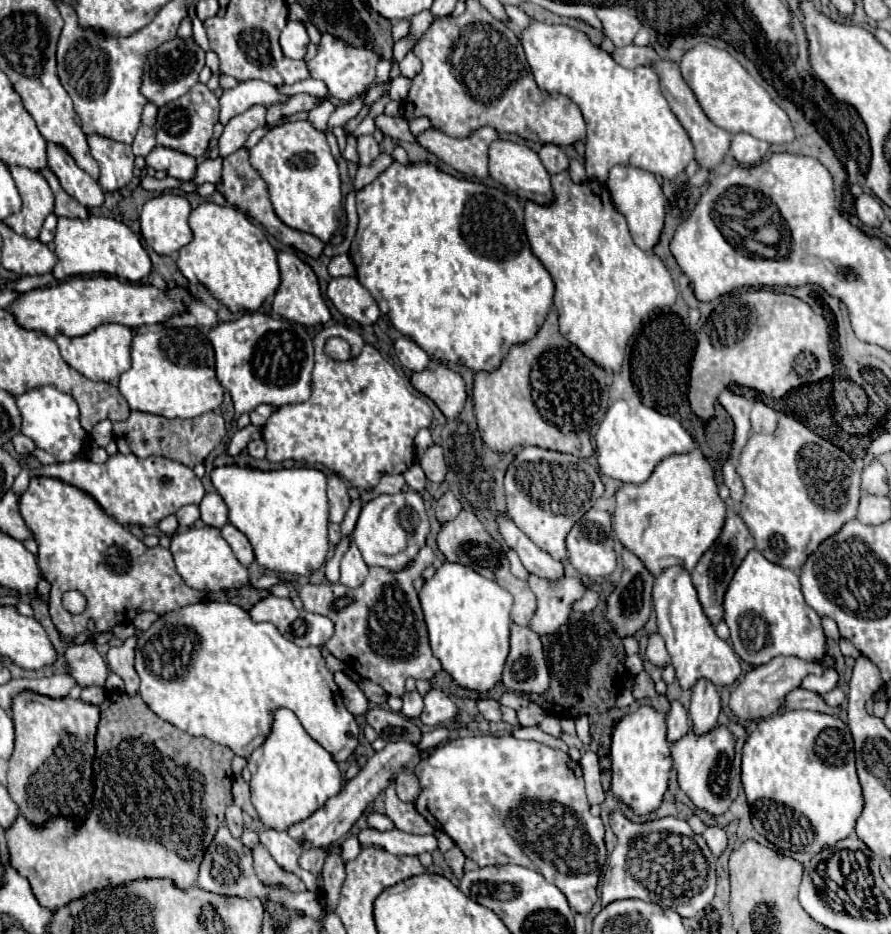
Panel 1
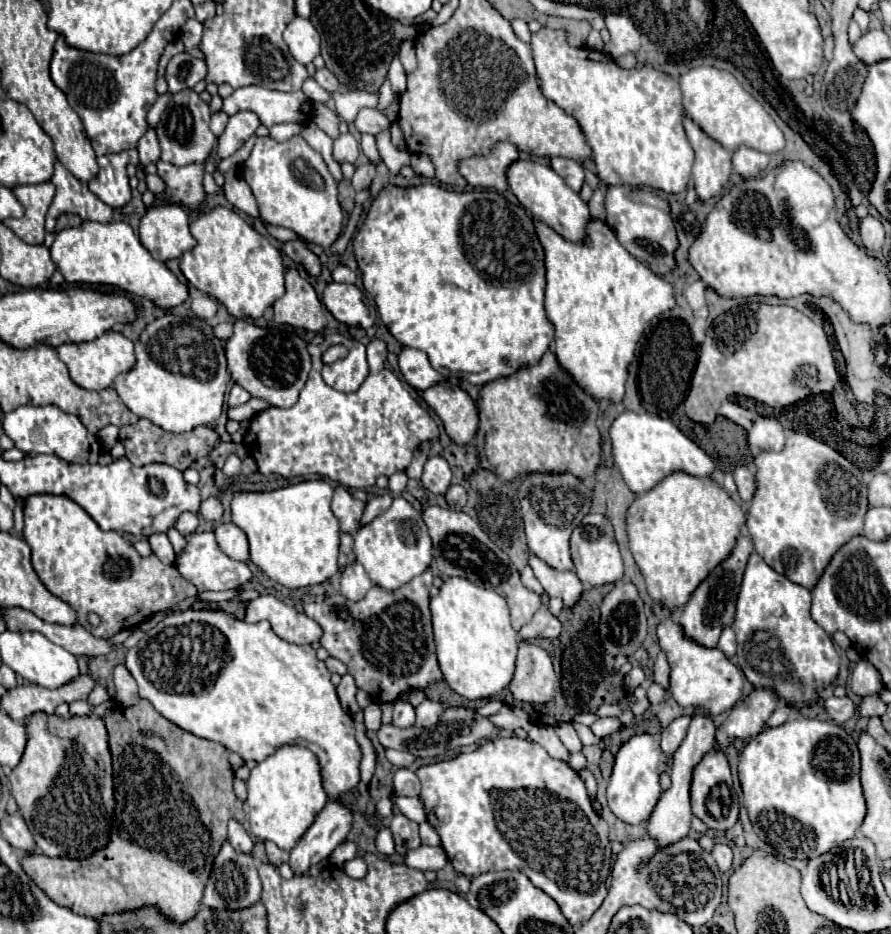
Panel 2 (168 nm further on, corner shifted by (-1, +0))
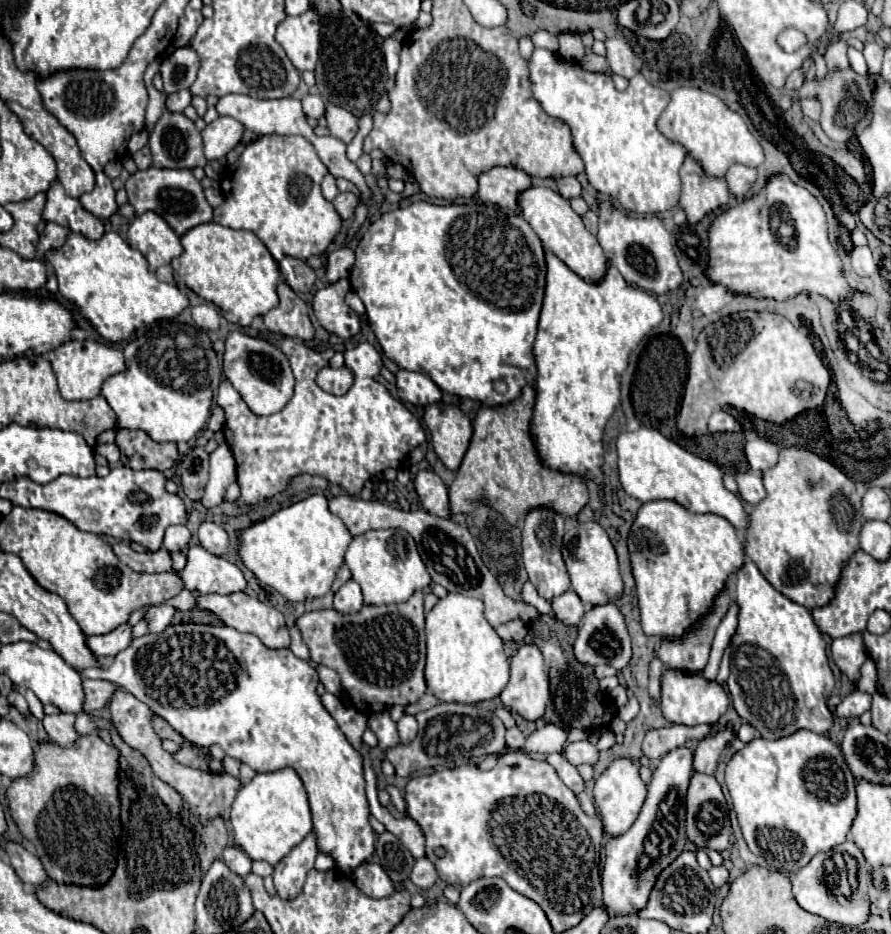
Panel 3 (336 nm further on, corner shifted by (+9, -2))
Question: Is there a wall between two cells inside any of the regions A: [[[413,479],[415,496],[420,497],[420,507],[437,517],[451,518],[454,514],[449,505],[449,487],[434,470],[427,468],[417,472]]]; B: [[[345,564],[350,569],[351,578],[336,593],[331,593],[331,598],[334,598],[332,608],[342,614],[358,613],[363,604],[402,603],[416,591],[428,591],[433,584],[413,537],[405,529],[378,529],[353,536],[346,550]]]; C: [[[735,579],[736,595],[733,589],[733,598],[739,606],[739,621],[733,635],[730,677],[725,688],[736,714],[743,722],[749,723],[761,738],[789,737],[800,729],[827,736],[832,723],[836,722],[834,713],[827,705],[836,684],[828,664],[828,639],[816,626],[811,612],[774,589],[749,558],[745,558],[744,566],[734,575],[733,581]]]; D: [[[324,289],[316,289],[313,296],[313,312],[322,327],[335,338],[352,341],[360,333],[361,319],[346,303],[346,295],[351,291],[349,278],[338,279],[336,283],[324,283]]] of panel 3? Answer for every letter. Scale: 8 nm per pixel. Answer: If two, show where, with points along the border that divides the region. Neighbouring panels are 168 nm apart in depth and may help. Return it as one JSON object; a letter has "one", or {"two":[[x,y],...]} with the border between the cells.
{"A":"one","B":{"two":[[351,577],[360,587],[363,603]]},"C":"one","D":"one"}

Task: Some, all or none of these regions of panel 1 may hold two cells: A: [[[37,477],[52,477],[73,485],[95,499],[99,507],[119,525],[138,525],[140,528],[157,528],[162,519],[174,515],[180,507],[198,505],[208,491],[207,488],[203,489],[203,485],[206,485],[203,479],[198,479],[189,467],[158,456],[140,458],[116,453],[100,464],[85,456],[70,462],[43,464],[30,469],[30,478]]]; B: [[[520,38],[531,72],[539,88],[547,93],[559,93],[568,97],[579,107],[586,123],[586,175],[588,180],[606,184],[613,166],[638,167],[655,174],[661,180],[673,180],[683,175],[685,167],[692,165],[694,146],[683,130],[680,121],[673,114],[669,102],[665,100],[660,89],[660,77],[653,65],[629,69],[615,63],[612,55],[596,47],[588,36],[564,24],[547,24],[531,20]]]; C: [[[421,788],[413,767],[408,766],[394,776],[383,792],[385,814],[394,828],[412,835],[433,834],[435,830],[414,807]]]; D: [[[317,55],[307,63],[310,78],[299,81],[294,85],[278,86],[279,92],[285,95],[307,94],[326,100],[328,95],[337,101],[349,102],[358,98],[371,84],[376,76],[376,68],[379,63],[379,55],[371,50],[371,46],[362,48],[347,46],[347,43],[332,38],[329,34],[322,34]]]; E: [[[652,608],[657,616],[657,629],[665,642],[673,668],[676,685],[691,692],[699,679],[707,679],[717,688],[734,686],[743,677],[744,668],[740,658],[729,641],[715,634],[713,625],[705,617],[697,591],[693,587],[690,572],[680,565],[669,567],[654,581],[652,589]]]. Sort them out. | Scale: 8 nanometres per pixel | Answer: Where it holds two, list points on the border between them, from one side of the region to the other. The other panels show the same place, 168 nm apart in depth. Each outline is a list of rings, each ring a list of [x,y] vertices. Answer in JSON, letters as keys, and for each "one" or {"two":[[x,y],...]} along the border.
{"A":"one","B":"one","C":{"two":[[394,780],[393,785],[396,794],[403,801],[413,804]]},"D":{"two":[[310,78],[319,79],[326,86],[328,94]]},"E":"one"}

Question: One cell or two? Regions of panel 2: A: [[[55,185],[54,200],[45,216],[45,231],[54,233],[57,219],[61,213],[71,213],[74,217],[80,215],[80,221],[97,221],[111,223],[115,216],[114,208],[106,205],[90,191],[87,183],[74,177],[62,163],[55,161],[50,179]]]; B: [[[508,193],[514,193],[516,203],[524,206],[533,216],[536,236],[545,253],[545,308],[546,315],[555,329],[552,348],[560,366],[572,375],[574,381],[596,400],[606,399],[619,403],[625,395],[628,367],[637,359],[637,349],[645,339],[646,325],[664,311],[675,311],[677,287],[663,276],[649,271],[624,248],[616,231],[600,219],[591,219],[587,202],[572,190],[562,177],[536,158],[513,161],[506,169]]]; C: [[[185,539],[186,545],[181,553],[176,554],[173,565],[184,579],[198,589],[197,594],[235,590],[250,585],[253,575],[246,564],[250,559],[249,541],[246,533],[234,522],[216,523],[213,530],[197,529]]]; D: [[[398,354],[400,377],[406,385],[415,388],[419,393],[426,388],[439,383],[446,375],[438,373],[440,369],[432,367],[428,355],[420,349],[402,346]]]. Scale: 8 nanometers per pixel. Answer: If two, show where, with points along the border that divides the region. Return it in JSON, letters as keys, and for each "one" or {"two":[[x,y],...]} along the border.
{"A":"one","B":{"two":[[533,218],[542,220],[565,238],[576,241],[582,238],[584,226],[590,218]]},"C":{"two":[[213,530],[217,545],[232,558],[245,562]]},"D":"one"}

